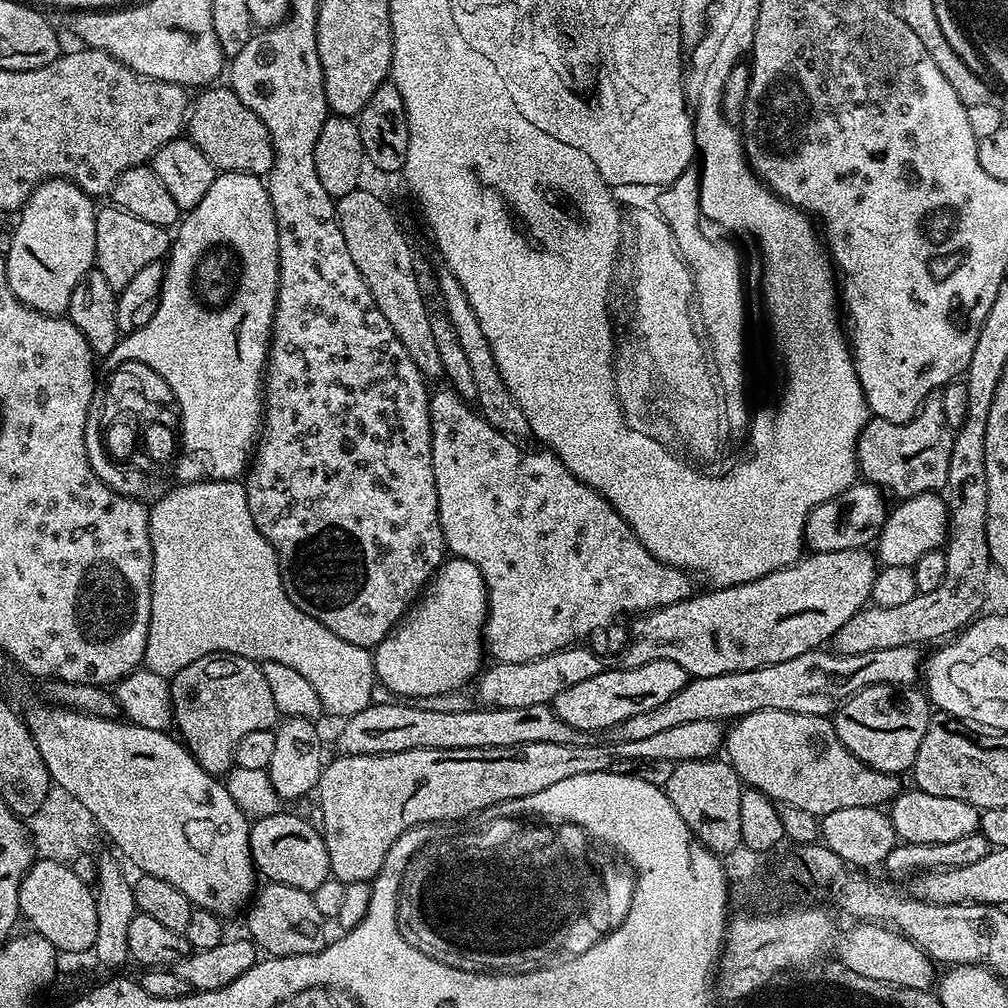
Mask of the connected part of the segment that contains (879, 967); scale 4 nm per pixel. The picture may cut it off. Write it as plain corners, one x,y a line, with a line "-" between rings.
860,922
855,926
857,928
850,929
848,937
840,944
838,959
841,964
854,970
854,974
862,974
866,978
907,988
931,989
933,987
938,976
937,965
932,957
922,951
913,940
906,939
895,928
890,928
886,924

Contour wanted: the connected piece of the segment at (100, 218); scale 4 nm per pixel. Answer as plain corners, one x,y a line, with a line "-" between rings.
101,207
96,214
96,262
94,267
104,275
106,282
110,282
112,288
119,290
126,286
126,282
130,282
130,278
134,278
134,274
138,274
138,270
142,270
142,266
150,266
167,257
170,251
170,232
167,228
154,226
154,222
134,218
134,214
121,208
107,207

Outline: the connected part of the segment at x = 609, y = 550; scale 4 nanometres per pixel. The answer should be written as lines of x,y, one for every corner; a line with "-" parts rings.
447,386
441,388
441,392
433,391
428,401
428,413
430,414
430,426
432,427
432,465
434,466
434,486
438,490
438,518
440,519
440,525
442,526
442,534
444,535
444,543
447,551
451,553
453,557
462,560
469,560
474,564
474,566
478,566
478,570
484,579
484,585
488,591
488,619
484,622
484,643
486,645
487,655
489,657
492,655
491,659
493,661
501,664
509,664
510,662
530,662
534,658
542,658
546,654
554,654
558,650
562,650
563,648
575,645
577,642
583,641
580,640
583,636
590,635
595,628
600,628
603,624
610,623
615,616
620,616
623,612
643,614
645,612
651,612
653,608
665,608
671,604
677,604
680,600
687,600
689,596
693,595
693,577
689,575
689,573
685,572
683,568
675,568
669,564
664,564
658,558
654,558
654,554
650,554
646,550
646,546
642,546
642,542
638,542
638,538
632,533
627,522
612,509
610,502
597,494
589,484
583,484
577,476
570,474
570,470
566,470
566,466
557,456
547,450
539,450
540,452
527,452
527,450
524,449
524,446
521,446
517,441
511,440
509,436
504,436
498,430
494,430
494,426
490,426
490,422
486,422
484,417
480,415
479,411
477,411
471,403
461,400
459,394
453,392
451,388

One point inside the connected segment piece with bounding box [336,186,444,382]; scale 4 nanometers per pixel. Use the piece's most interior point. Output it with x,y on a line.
384,258

